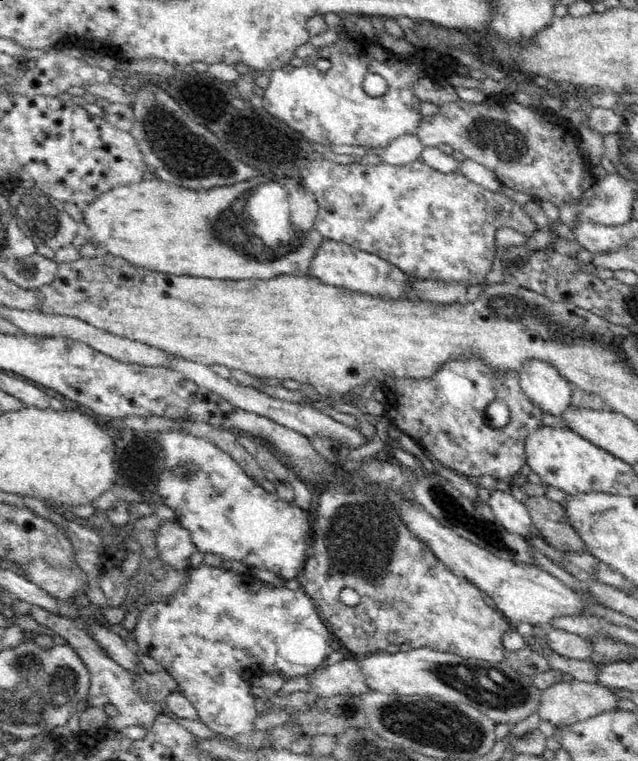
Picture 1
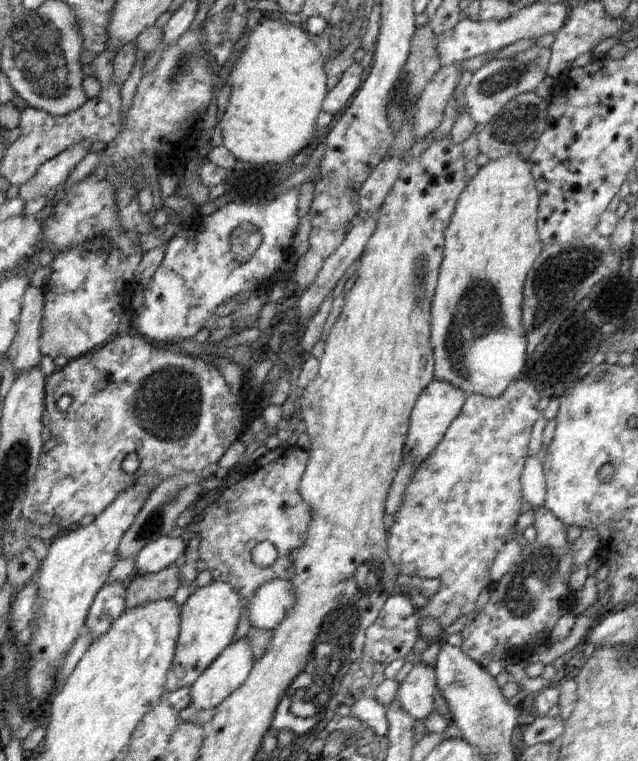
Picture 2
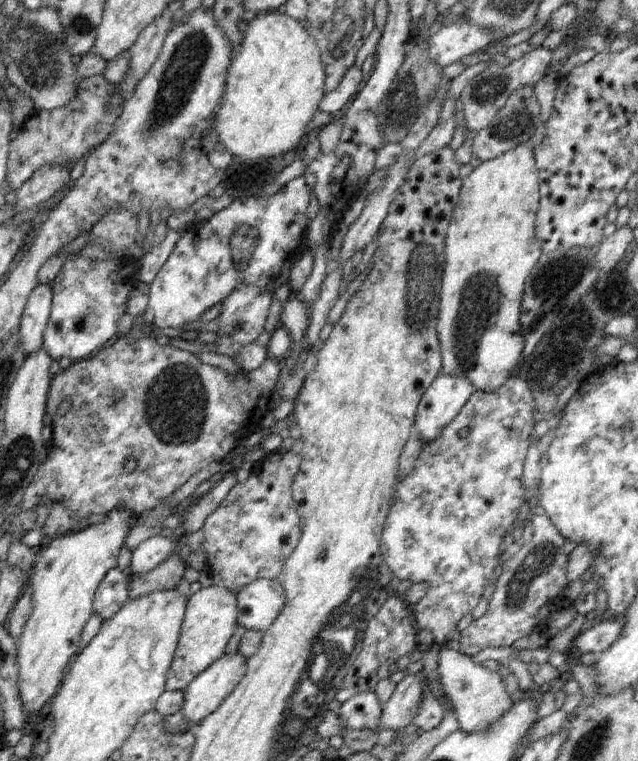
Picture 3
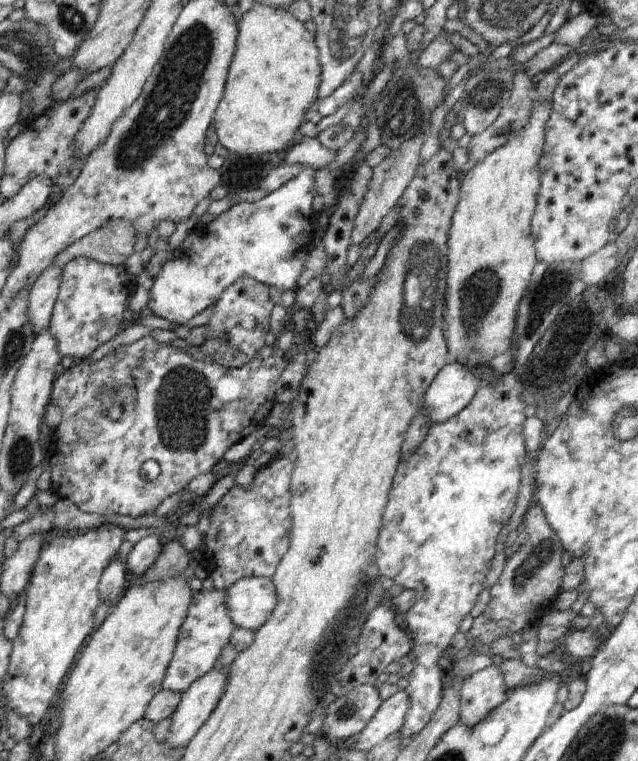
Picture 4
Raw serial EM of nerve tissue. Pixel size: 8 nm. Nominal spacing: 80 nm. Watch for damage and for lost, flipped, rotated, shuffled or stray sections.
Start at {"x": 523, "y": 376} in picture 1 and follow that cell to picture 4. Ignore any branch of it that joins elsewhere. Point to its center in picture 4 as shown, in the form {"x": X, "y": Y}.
{"x": 250, "y": 601}

